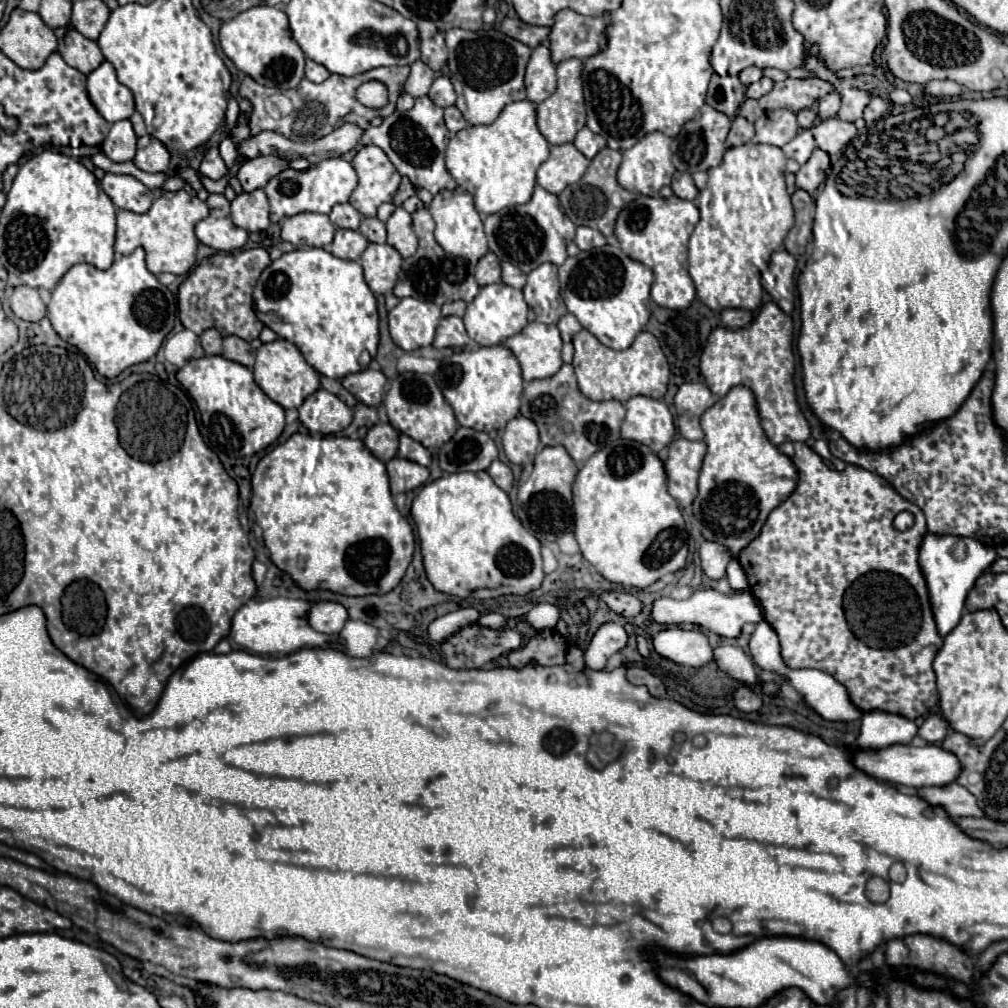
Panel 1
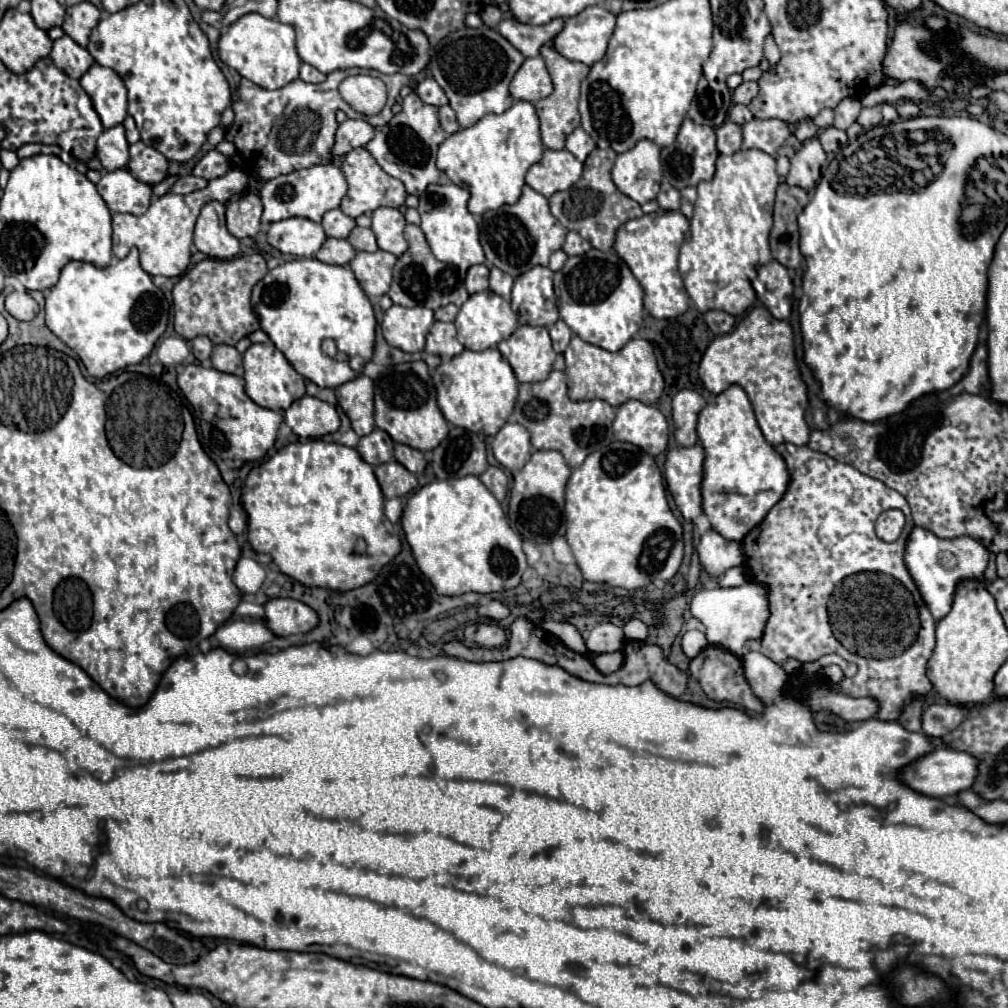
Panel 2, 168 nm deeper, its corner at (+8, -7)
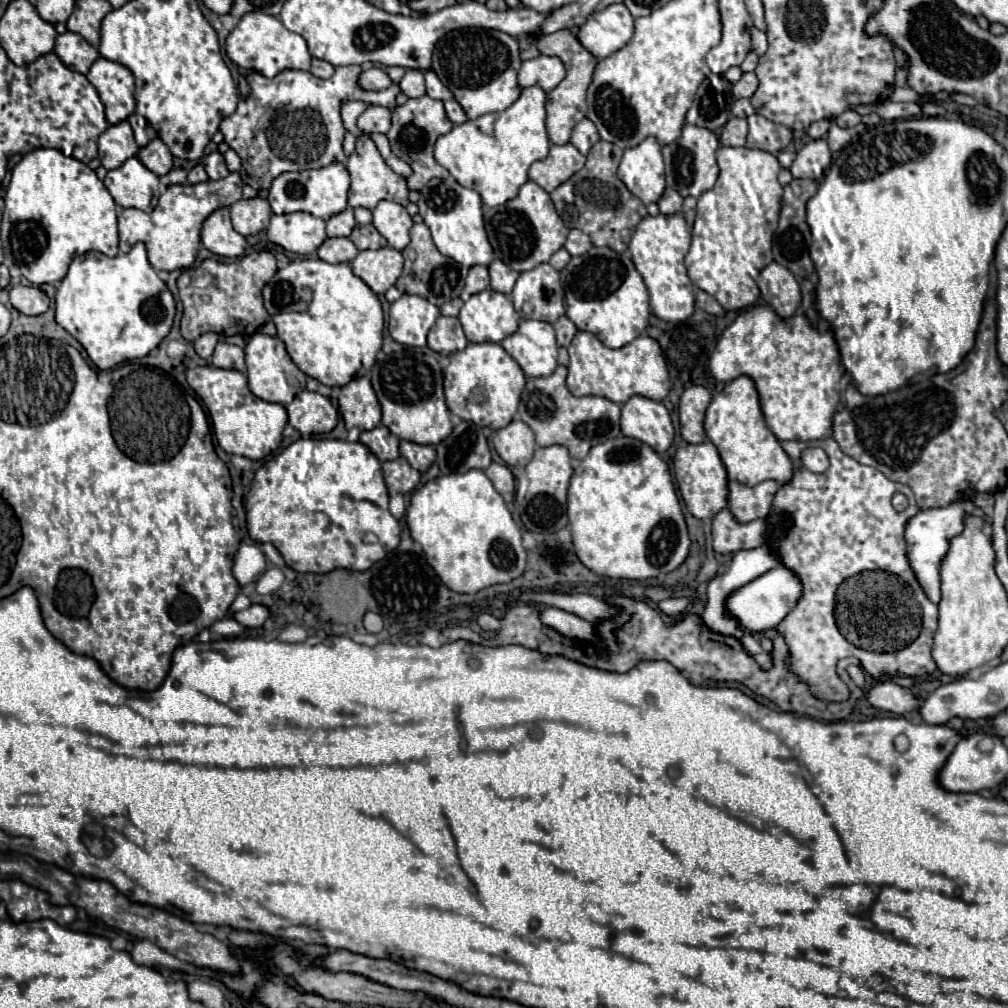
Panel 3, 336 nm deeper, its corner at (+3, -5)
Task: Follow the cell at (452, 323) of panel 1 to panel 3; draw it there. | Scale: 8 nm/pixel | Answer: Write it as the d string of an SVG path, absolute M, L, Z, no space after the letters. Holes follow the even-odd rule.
M440 315L436 325L428 333L428 347L438 353L454 353L462 351L468 345L462 325L456 317Z

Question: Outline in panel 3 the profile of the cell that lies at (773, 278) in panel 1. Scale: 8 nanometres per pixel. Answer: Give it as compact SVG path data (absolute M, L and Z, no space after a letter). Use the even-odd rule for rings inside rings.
M770 263L768 267L764 267L756 283L761 291L761 298L783 319L792 317L800 307L800 285L794 275L782 265Z

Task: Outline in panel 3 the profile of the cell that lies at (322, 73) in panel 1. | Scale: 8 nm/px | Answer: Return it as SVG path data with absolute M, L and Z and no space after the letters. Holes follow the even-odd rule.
M312 59L310 73L312 73L312 75L316 75L316 77L320 77L320 79L328 79L328 77L332 77L334 67L332 67L330 63L322 61L322 59Z

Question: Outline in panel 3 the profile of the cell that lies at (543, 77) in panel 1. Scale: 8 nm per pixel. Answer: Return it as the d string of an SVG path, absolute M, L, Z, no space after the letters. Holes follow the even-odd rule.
M536 57L530 61L524 61L520 71L518 71L518 83L522 89L526 87L540 87L544 93L552 91L562 79L564 79L566 71L562 61L558 61L558 57Z

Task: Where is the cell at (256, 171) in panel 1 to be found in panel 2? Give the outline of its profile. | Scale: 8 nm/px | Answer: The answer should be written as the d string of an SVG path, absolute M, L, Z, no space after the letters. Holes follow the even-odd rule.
M233 167L229 169L221 179L213 179L207 183L205 189L193 191L189 195L175 195L165 193L163 197L157 197L147 213L143 215L113 215L113 253L115 257L123 259L131 247L137 247L141 253L141 267L149 275L163 275L163 277L179 277L189 267L191 259L191 233L195 227L195 221L199 217L199 211L209 201L225 203L231 199L231 195L237 195L247 185L247 175Z

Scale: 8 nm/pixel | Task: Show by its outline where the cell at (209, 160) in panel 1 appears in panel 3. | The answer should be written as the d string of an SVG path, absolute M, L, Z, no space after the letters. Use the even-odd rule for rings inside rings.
M214 151L210 153L206 159L204 159L204 169L208 173L210 179L222 179L226 177L230 171L226 169L226 163L224 163L224 155L220 155L220 151Z

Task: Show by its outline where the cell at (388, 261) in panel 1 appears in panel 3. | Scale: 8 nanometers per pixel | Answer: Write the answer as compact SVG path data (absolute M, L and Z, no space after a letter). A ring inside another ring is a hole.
M382 247L376 251L360 251L350 263L352 271L374 291L386 293L402 273L402 253L392 247Z

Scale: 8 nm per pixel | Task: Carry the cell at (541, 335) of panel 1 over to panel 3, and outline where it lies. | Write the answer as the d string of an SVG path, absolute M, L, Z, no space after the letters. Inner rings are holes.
M524 319L518 331L500 345L522 367L526 377L548 377L558 367L558 343L550 323Z

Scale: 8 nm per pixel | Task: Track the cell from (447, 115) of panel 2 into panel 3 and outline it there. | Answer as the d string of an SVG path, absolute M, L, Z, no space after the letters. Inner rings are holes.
M450 99L450 101L444 101L444 109L446 109L446 115L448 119L454 123L454 125L460 125L466 121L466 113L462 111L460 103L456 99Z

